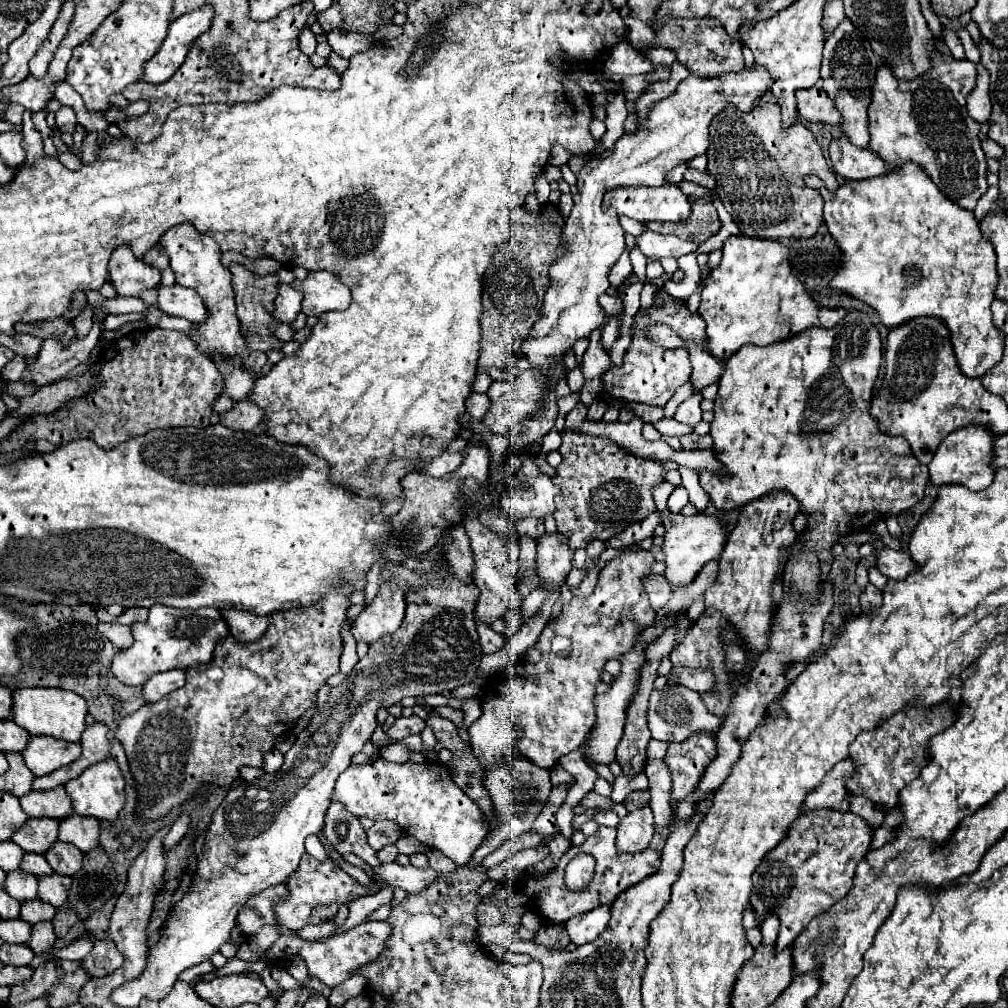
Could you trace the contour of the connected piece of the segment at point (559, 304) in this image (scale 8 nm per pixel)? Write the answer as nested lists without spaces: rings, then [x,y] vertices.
[[[756,64],[752,68],[740,70],[738,74],[722,74],[718,78],[700,78],[696,74],[690,74],[686,80],[682,80],[678,84],[674,94],[670,94],[668,98],[658,100],[650,106],[648,116],[644,118],[644,122],[638,122],[636,132],[632,132],[632,134],[624,132],[612,150],[606,150],[600,156],[592,156],[586,162],[586,166],[578,174],[578,196],[574,196],[572,214],[566,218],[566,226],[564,226],[564,242],[568,244],[568,252],[550,266],[552,286],[546,292],[542,316],[530,332],[530,340],[522,346],[522,352],[526,354],[526,358],[530,360],[530,364],[534,368],[542,366],[546,370],[544,374],[548,374],[548,366],[554,360],[560,360],[564,356],[564,352],[568,348],[572,348],[576,338],[590,336],[590,332],[604,322],[604,308],[600,306],[598,296],[610,288],[608,270],[614,266],[614,262],[624,252],[624,230],[620,228],[618,214],[616,211],[612,211],[612,208],[607,210],[602,208],[602,196],[604,196],[606,188],[608,186],[662,186],[666,182],[666,172],[670,168],[674,168],[678,162],[690,160],[690,158],[706,152],[708,124],[710,124],[712,116],[716,116],[726,104],[734,104],[742,112],[748,112],[762,98],[768,82],[770,82],[768,70],[764,70],[764,66],[756,66]]]

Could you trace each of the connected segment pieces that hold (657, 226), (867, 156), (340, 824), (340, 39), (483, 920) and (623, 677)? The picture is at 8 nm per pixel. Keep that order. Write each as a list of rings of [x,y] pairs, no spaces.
[[[690,198],[692,214],[688,220],[682,222],[650,222],[648,228],[660,232],[660,234],[674,234],[686,240],[692,240],[696,244],[706,242],[706,238],[714,236],[721,228],[720,218],[716,214],[716,208],[708,198]]]
[[[844,134],[838,140],[830,142],[828,154],[834,172],[846,180],[872,178],[888,172],[886,162],[878,154],[874,154],[872,150],[860,150],[858,146],[852,146],[852,142],[844,138]]]
[[[330,804],[330,810],[326,812],[324,836],[340,854],[352,852],[372,868],[380,866],[376,852],[366,842],[364,828],[360,826],[358,818],[346,810],[344,804]]]
[[[330,30],[326,34],[328,44],[332,46],[332,50],[336,54],[340,54],[342,58],[350,58],[352,54],[364,52],[374,44],[374,38],[368,34],[360,34],[360,32],[346,32],[346,30]]]
[[[480,902],[478,910],[476,910],[476,920],[480,926],[496,926],[502,922],[502,916],[500,916],[500,910],[496,904]]]
[[[668,618],[662,626],[652,626],[648,630],[644,630],[644,634],[640,636],[636,648],[628,654],[624,654],[624,658],[620,658],[622,662],[622,674],[612,682],[612,688],[604,694],[604,696],[596,696],[596,724],[592,728],[592,732],[588,734],[590,736],[590,744],[588,744],[588,750],[584,752],[584,756],[588,760],[594,760],[594,762],[600,762],[600,764],[610,764],[614,758],[616,758],[616,746],[618,746],[618,740],[622,738],[622,726],[624,726],[624,712],[626,712],[626,706],[628,702],[632,700],[634,692],[636,692],[636,676],[638,676],[638,668],[642,666],[644,662],[644,648],[648,642],[652,642],[654,638],[660,636],[660,632],[668,626],[668,622],[672,622],[672,618]]]

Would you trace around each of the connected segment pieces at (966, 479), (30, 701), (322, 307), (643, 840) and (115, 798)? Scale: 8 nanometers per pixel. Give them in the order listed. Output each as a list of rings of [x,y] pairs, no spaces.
[[[966,426],[964,430],[956,430],[956,434],[948,434],[944,438],[928,464],[930,468],[930,480],[934,484],[964,484],[970,490],[984,490],[992,478],[992,444],[996,438],[984,430],[984,426]]]
[[[22,688],[14,692],[14,722],[32,736],[52,736],[66,742],[80,742],[86,730],[88,702],[62,688]]]
[[[314,270],[304,282],[294,280],[292,286],[304,294],[302,312],[306,316],[318,316],[328,310],[346,310],[352,300],[350,288],[328,270]]]
[[[644,806],[634,812],[628,812],[620,820],[616,846],[618,846],[618,850],[624,850],[624,852],[640,852],[640,850],[648,848],[652,836],[654,836],[652,810],[650,810],[650,806]]]
[[[108,758],[100,764],[94,764],[90,766],[88,770],[84,770],[76,780],[70,780],[66,788],[68,796],[72,798],[72,804],[74,804],[74,810],[76,814],[82,814],[82,816],[92,816],[100,822],[116,822],[118,816],[120,816],[120,810],[124,808],[126,804],[126,790],[124,790],[124,776],[116,764],[114,758]]]

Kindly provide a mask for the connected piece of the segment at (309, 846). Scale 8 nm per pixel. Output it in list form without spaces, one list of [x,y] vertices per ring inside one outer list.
[[[310,835],[306,838],[305,849],[309,855],[311,855],[312,857],[320,861],[329,859],[328,854],[326,853],[324,847],[319,842],[319,839],[317,836]]]

